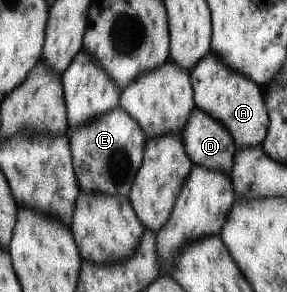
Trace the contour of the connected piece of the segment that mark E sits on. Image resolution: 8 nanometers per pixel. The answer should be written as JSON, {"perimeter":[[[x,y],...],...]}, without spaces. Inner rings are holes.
{"perimeter":[[[117,106],[113,111],[99,115],[97,119],[91,119],[89,123],[83,123],[81,127],[74,127],[68,138],[70,139],[73,167],[80,190],[89,191],[89,193],[99,191],[105,195],[121,195],[122,198],[127,197],[129,199],[136,173],[143,163],[146,142],[145,133],[141,131],[141,125],[137,123],[137,119],[133,119],[125,109]]]}

